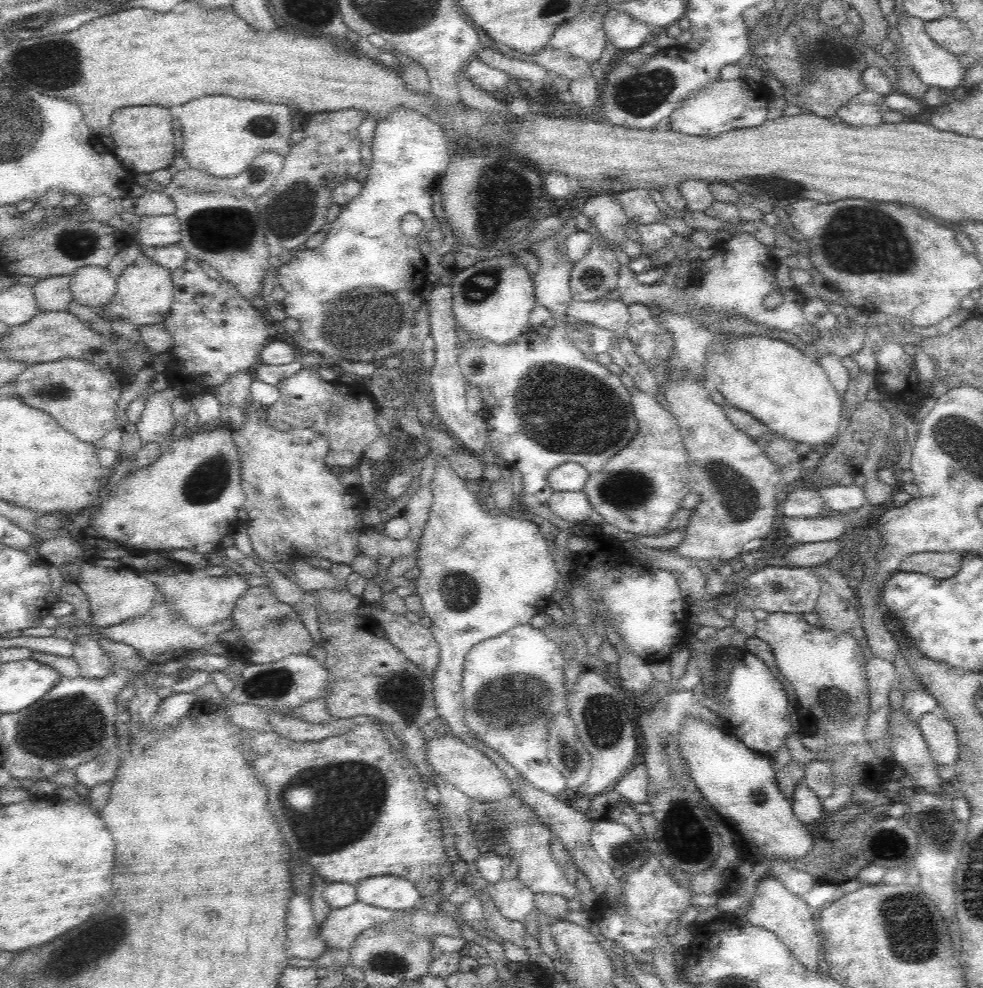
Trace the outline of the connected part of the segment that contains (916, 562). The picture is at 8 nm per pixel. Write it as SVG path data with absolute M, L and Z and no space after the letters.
M914 552L900 562L899 570L921 572L932 580L942 580L954 576L960 570L963 554L961 552Z

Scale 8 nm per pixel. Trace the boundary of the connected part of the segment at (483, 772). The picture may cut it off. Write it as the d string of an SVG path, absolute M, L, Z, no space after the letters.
M456 735L428 736L426 759L440 780L448 781L472 800L490 802L512 795L510 781L494 764L494 761Z

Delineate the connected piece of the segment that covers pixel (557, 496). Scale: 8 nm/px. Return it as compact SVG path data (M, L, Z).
M554 491L548 498L548 506L554 515L570 522L595 519L592 503L584 491Z

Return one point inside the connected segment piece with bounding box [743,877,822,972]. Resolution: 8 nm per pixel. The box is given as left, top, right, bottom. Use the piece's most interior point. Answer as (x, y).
(774, 907)

